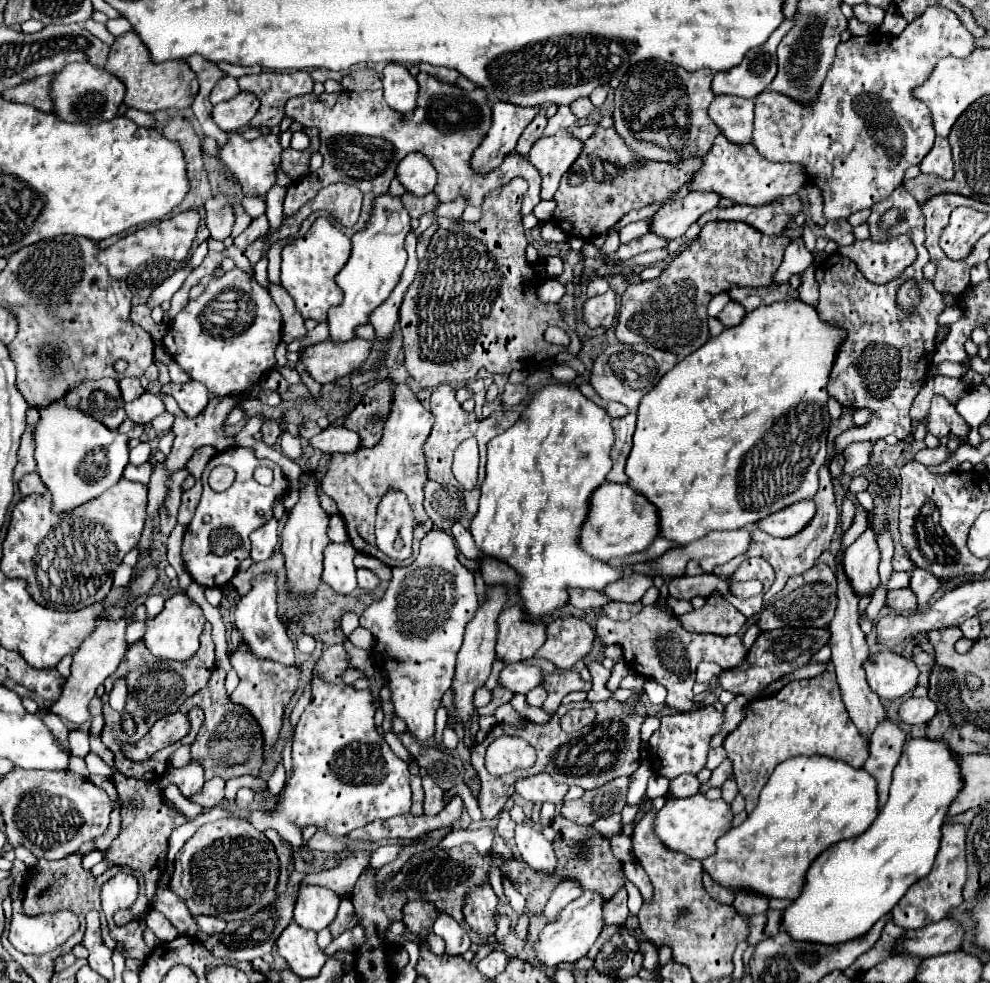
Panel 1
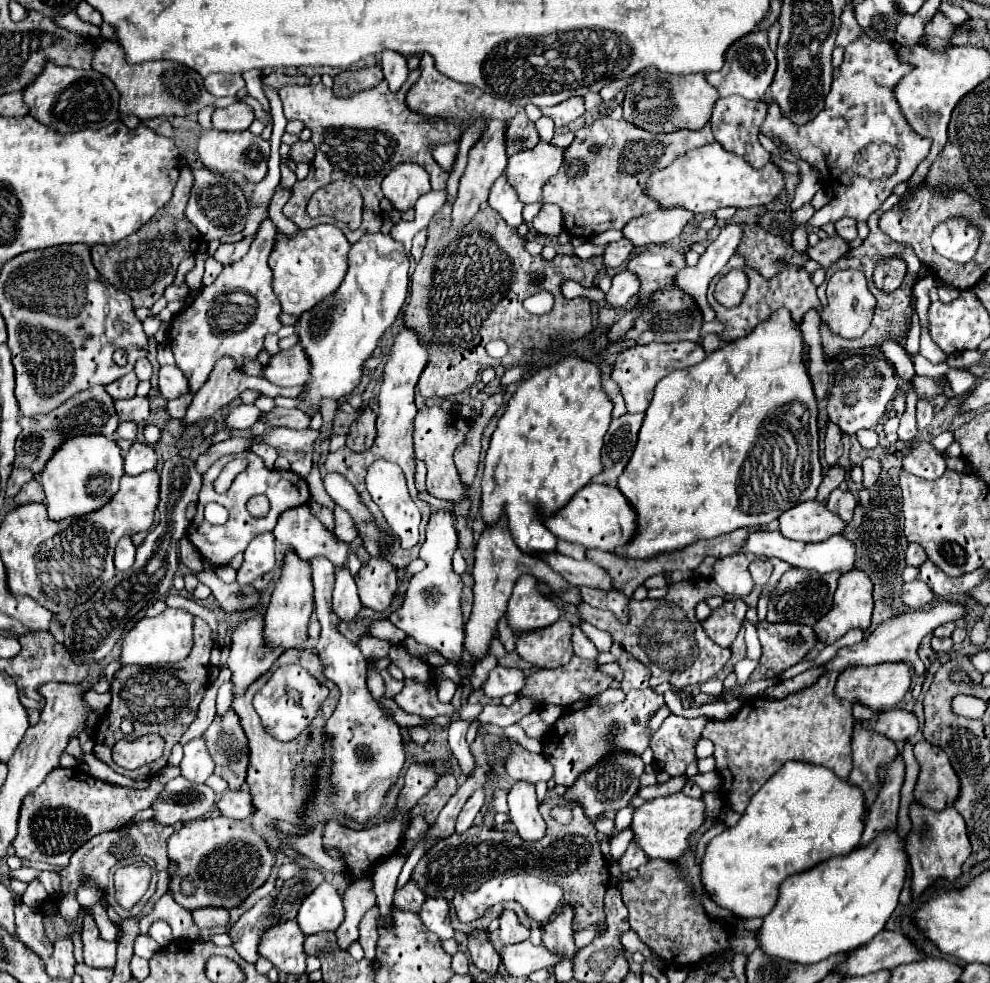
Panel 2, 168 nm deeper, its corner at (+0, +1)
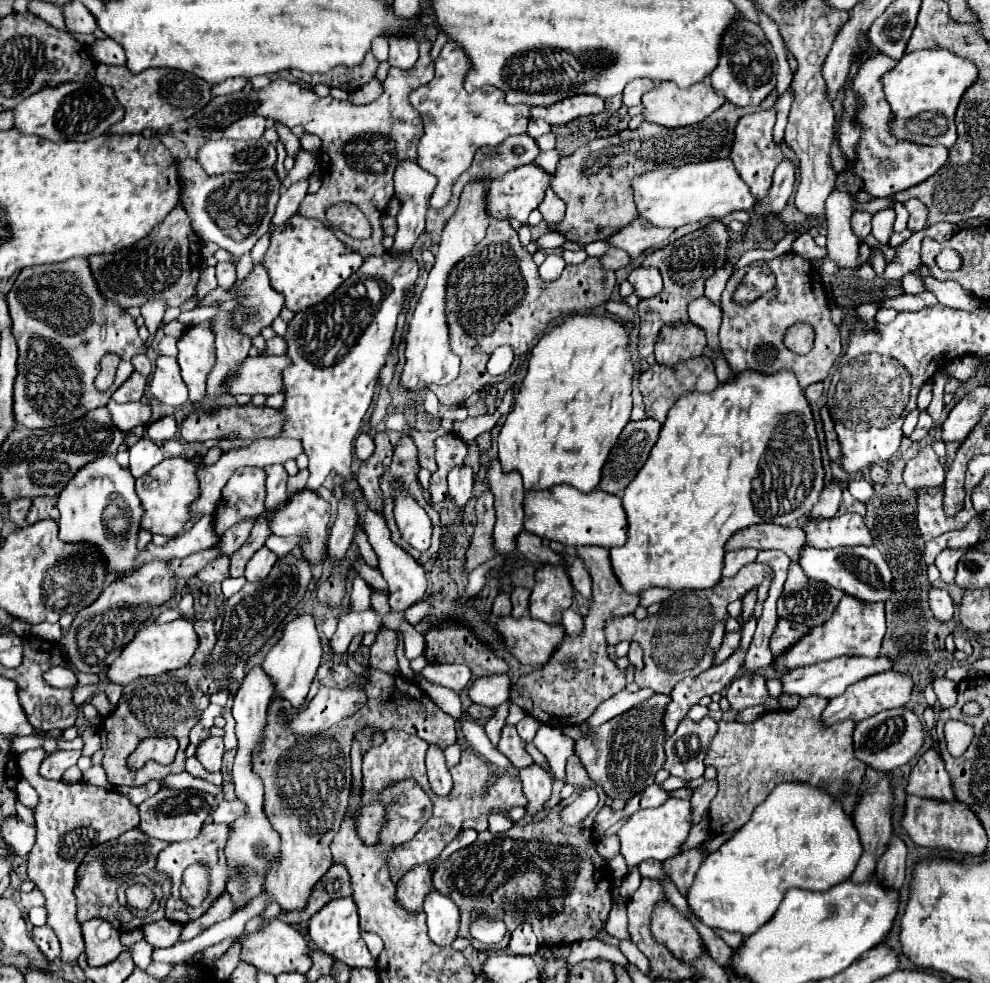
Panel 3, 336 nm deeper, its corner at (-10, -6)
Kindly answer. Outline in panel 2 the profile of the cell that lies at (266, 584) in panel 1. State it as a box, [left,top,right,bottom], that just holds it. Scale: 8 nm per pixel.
[227,618,279,696]

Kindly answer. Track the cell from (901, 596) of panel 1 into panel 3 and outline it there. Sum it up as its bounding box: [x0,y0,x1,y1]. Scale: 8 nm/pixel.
[929,587,955,621]

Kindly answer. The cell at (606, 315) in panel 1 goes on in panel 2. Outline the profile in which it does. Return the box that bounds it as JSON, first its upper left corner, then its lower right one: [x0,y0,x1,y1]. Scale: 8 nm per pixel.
[607,270,641,308]

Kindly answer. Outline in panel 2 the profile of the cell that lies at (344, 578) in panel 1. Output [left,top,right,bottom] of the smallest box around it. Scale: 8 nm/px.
[333,568,361,622]

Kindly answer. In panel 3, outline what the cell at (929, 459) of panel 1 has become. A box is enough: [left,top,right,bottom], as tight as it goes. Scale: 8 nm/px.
[903,447,945,489]

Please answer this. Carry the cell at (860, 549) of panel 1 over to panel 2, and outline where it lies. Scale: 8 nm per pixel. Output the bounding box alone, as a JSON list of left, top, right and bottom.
[815,570,873,644]

